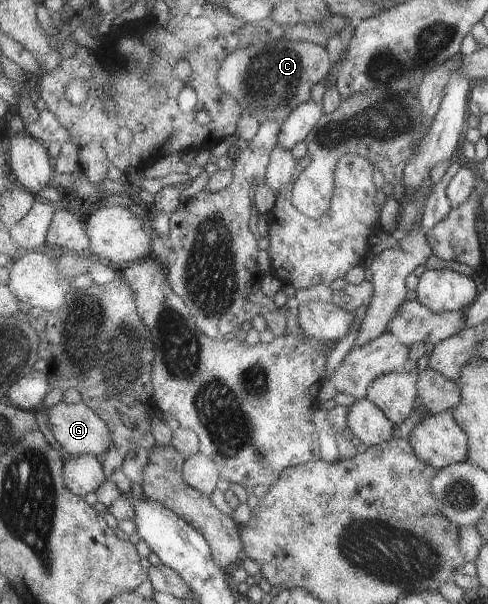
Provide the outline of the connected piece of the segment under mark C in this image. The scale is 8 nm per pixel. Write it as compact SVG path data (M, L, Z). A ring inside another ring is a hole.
M270 41L242 47L230 53L220 67L218 79L226 95L242 101L242 116L254 115L258 123L288 119L291 112L312 97L312 86L326 79L332 57L324 45L310 41Z

